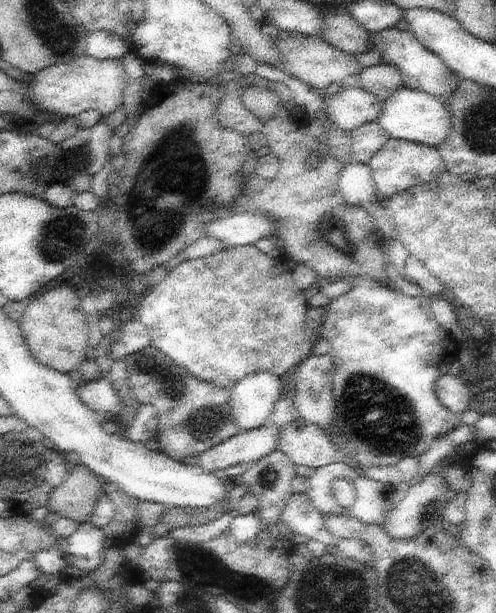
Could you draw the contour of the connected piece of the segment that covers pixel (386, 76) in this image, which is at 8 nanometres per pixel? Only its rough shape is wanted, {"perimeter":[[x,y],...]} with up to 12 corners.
{"perimeter":[[381,62],[361,69],[354,82],[384,103],[403,75]]}

